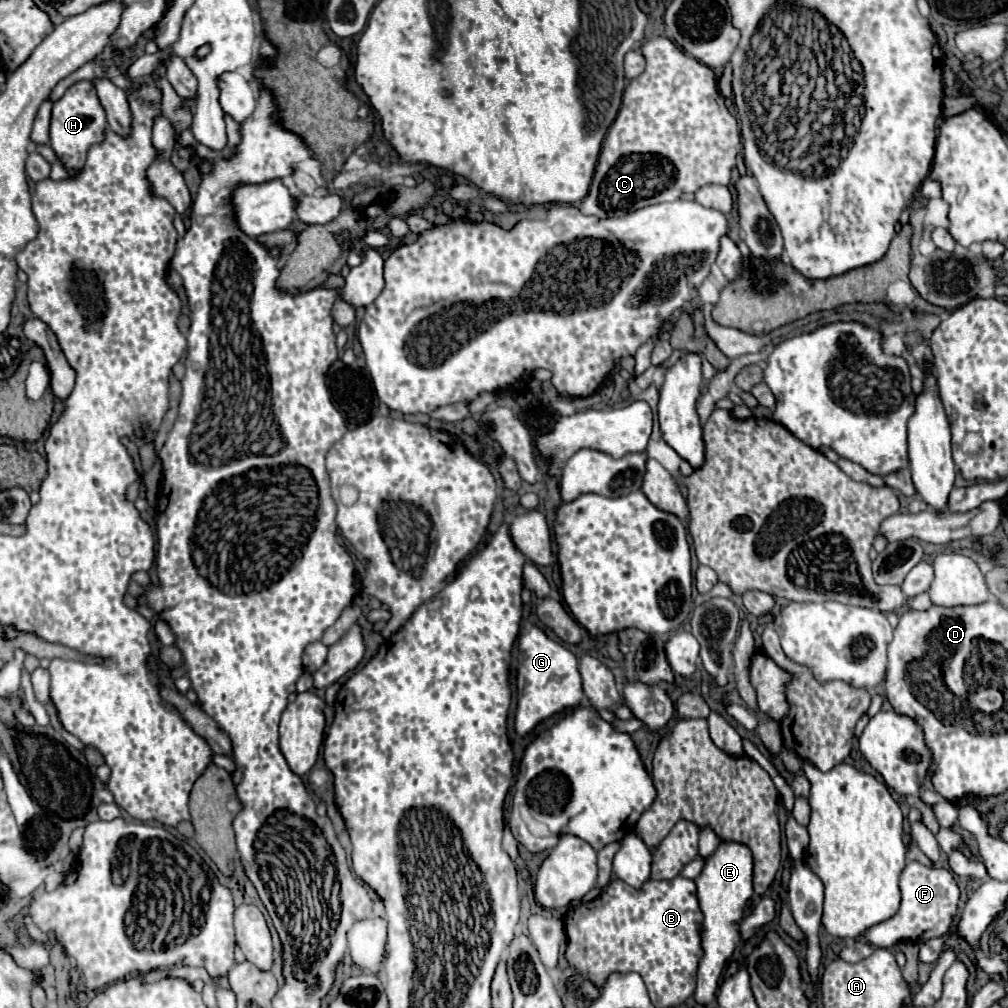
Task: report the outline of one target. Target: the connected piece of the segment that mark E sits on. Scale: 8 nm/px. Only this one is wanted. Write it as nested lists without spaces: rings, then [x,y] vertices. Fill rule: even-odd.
[[[720,843],[718,851],[714,851],[710,859],[706,859],[702,873],[698,879],[694,879],[694,883],[698,887],[698,901],[704,913],[704,925],[702,925],[704,957],[698,967],[694,999],[698,1005],[710,1005],[716,997],[716,989],[720,985],[720,977],[726,969],[726,963],[732,959],[734,949],[740,941],[738,921],[742,921],[746,913],[746,899],[754,895],[750,849],[742,847],[742,843]]]

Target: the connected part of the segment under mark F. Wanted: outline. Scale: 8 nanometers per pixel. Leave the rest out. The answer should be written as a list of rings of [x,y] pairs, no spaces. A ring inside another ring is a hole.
[[[910,861],[902,871],[900,891],[902,891],[902,905],[898,913],[864,931],[864,937],[870,945],[874,943],[874,947],[892,949],[900,941],[928,941],[932,937],[948,933],[952,919],[958,911],[960,891],[954,877],[946,869],[926,867],[922,863]]]

